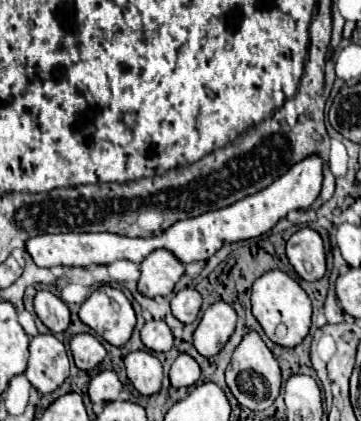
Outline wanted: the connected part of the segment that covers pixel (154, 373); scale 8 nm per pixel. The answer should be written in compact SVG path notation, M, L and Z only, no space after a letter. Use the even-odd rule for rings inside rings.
M131 352L125 358L125 370L127 378L135 386L135 390L143 396L157 394L161 390L161 380L163 380L163 368L157 356L151 352Z

